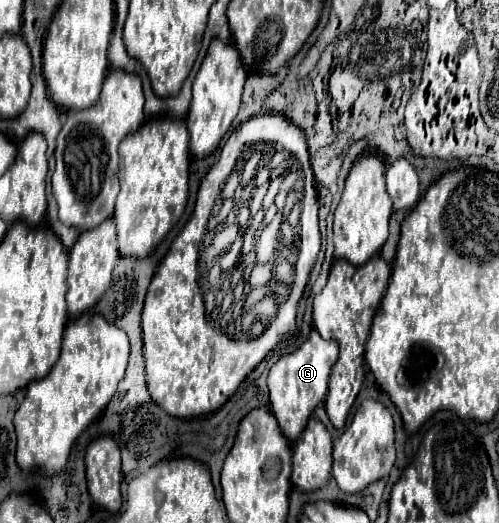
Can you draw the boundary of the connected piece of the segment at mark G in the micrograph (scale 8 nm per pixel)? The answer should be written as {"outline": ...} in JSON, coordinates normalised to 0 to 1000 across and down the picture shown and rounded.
{"outline":[[[633,631],[617,642],[617,650],[593,665],[589,673],[565,681],[537,715],[537,742],[541,742],[541,784],[553,795],[565,830],[593,845],[593,837],[605,830],[609,815],[617,811],[629,780],[653,761],[657,750],[657,719],[673,692],[677,662],[665,650],[649,650]]]}

